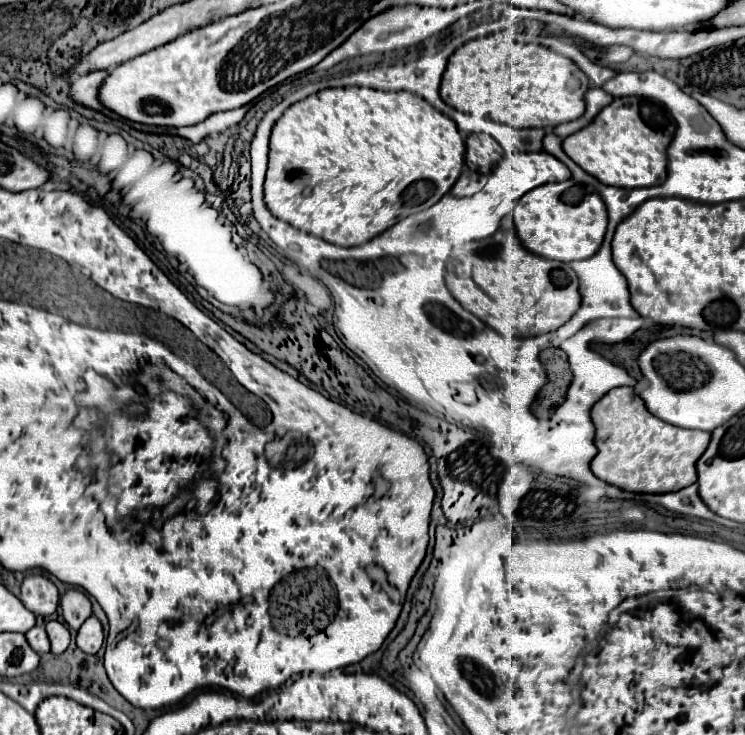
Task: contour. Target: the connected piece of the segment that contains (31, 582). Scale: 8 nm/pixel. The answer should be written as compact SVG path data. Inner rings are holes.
M39 574L27 576L23 580L19 598L23 606L37 616L51 616L59 604L59 592L55 584Z

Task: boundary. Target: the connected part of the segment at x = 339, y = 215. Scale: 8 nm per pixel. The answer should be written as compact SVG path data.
M359 86L327 88L327 90L311 94L305 100L293 104L273 126L271 150L269 150L269 170L267 170L267 178L265 178L265 204L279 220L285 220L299 230L321 236L323 240L337 244L337 246L359 246L359 244L369 242L377 234L385 232L387 228L391 228L397 220L403 220L411 214L427 210L437 200L441 200L449 192L449 188L455 184L455 180L459 178L459 172L463 166L463 154L465 154L465 142L459 136L455 122L451 122L439 110L431 108L431 104L427 104L421 96L415 96L411 92L383 92L383 90L359 88Z

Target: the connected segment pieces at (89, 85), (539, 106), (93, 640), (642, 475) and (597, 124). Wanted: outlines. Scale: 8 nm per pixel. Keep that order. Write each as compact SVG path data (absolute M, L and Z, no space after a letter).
M93 72L93 74L87 74L87 76L79 76L71 82L71 88L69 88L69 98L75 102L75 104L81 104L85 108L91 108L91 110L105 110L99 100L95 100L95 92L99 92L99 80L103 80L103 76L107 76L107 72Z
M501 32L457 48L441 80L441 98L459 112L481 114L513 128L545 128L571 122L585 112L587 76L577 64L545 46L507 42Z
M95 616L87 618L85 624L79 628L77 646L85 654L97 654L101 650L101 646L103 646L103 628L101 628L101 622Z
M619 386L607 392L591 410L597 428L595 444L599 448L591 462L597 478L629 492L673 492L697 482L695 462L705 452L711 432L699 432L667 424L653 416L641 396L631 386Z
M625 96L605 106L595 120L563 140L565 154L599 182L621 188L645 188L667 178L667 146L675 134L675 120L665 106L651 98Z

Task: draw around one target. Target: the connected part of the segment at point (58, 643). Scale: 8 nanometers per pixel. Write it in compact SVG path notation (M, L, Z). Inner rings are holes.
M51 620L51 622L47 622L45 628L47 628L47 634L49 634L51 652L53 652L53 654L61 654L61 652L65 652L67 646L69 646L69 640L71 640L67 626L59 624L57 620Z

